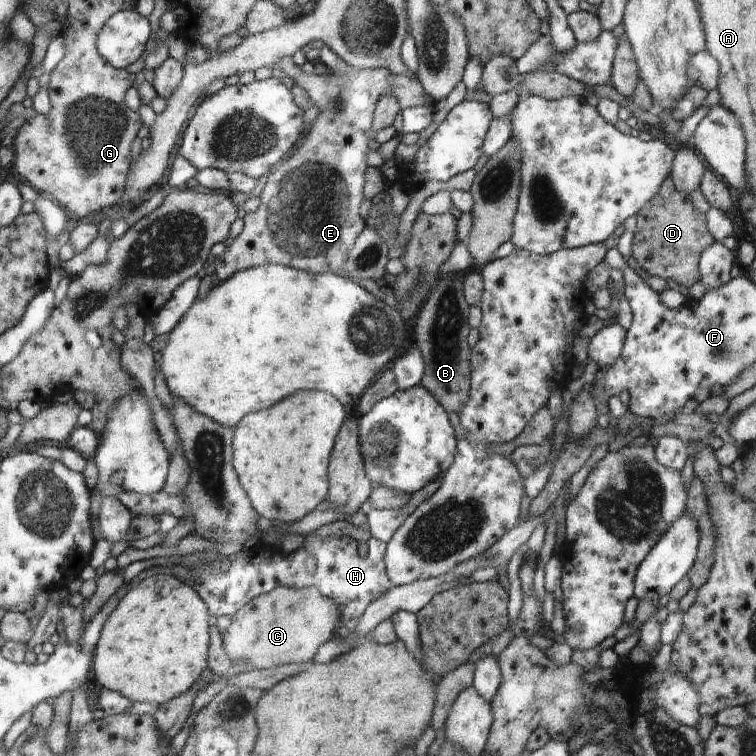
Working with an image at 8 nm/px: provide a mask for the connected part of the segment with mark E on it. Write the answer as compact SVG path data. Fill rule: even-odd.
M284 57L278 59L274 67L281 67L284 71L285 76L290 76L294 80L294 84L304 88L310 96L309 100L312 104L318 106L319 113L317 118L310 125L309 131L306 138L298 146L295 152L291 153L291 157L287 159L286 162L278 163L275 166L274 172L270 174L270 178L267 178L267 182L261 192L260 205L258 209L253 213L246 213L244 220L244 227L242 232L233 239L229 244L226 245L225 251L214 258L215 263L215 275L221 280L225 281L232 277L234 273L238 271L249 269L250 267L255 267L256 265L269 265L277 264L284 265L285 267L294 267L295 269L302 269L303 271L308 271L309 273L322 274L322 273L334 273L344 266L347 258L352 250L352 242L357 240L358 236L364 232L364 218L360 216L358 212L358 206L360 206L360 200L362 200L362 186L364 186L364 172L366 172L366 154L368 154L368 140L370 139L370 130L373 127L373 114L375 111L376 103L382 95L389 95L394 93L398 102L401 105L402 110L410 106L422 106L428 105L434 102L431 96L428 96L420 84L417 77L411 77L410 75L402 73L401 75L394 74L393 71L383 68L377 69L366 69L366 70L354 70L349 75L340 76L335 73L326 72L326 74L315 74L315 73L305 73L302 71L301 67L297 66L292 57Z

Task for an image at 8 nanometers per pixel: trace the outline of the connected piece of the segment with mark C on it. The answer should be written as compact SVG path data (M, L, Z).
M280 585L250 601L231 620L221 633L224 652L231 662L242 658L250 662L251 669L260 669L310 662L317 650L334 638L340 622L340 610L337 603L316 588L293 589Z

